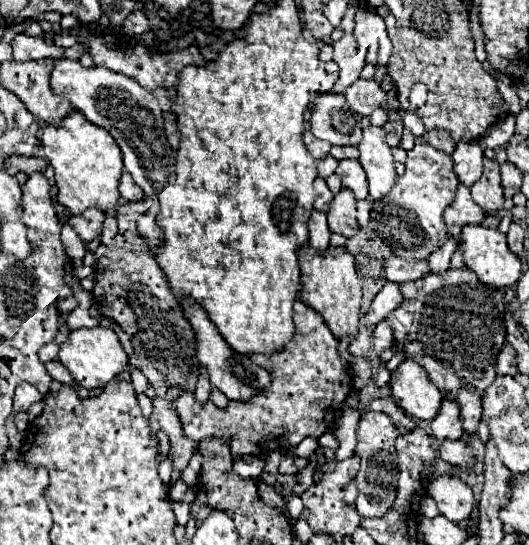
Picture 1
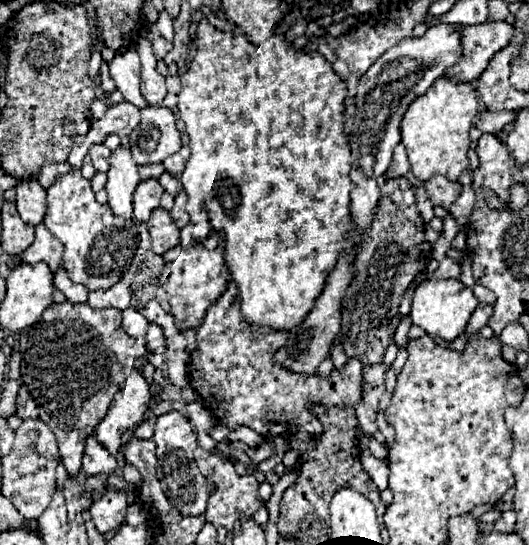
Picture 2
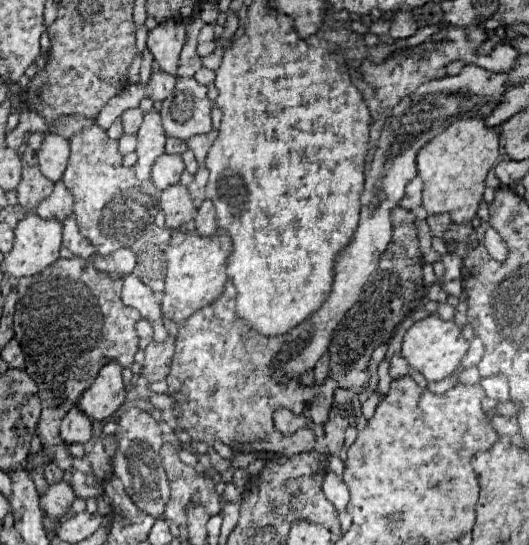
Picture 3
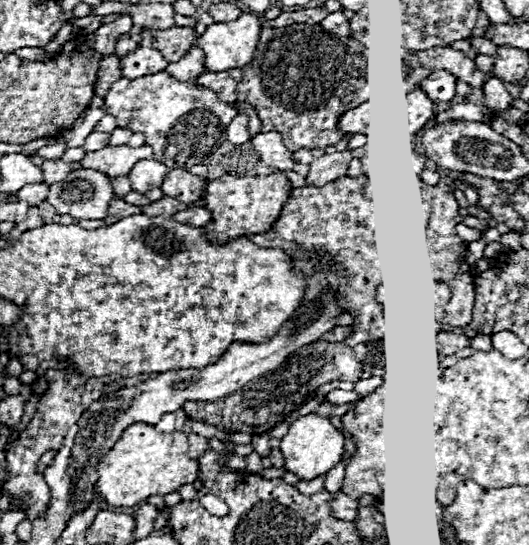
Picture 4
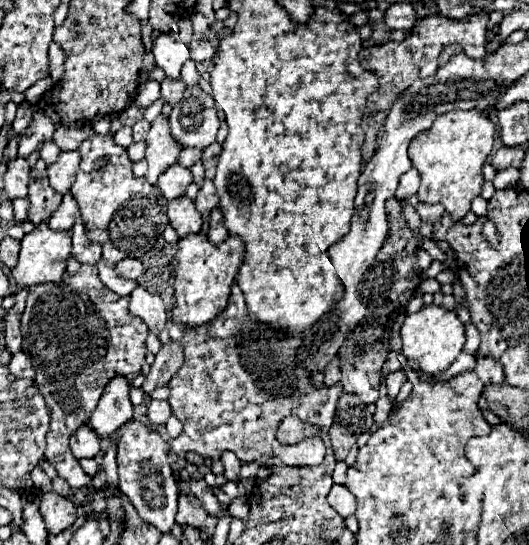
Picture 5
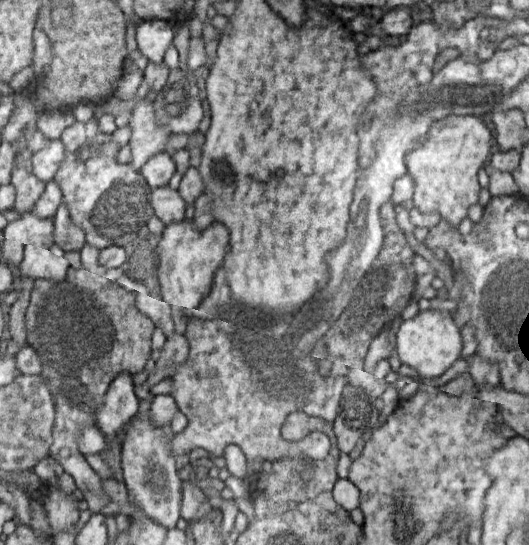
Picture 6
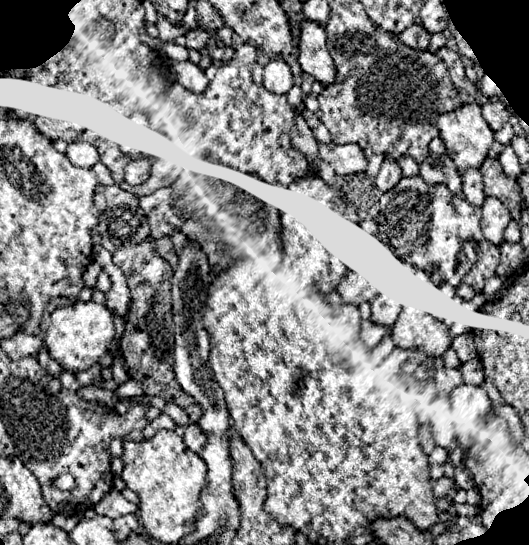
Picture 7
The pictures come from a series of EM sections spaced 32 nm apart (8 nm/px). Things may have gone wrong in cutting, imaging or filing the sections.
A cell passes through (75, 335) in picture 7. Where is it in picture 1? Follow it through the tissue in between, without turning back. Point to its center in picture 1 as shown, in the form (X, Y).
(93, 356)

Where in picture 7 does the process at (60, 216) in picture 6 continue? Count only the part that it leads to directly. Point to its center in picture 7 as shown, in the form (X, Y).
(433, 169)

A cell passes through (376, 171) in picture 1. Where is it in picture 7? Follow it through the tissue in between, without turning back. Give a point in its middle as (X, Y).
(413, 327)

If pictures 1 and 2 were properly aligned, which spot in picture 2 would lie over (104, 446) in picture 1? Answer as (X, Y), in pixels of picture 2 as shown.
(444, 399)

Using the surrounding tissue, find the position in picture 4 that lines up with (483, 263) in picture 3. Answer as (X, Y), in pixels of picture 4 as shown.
(231, 492)

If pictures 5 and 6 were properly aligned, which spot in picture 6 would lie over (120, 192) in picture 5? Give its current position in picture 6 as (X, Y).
(103, 180)

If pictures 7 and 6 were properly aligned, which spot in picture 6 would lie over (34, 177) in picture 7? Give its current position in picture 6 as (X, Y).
(396, 504)

